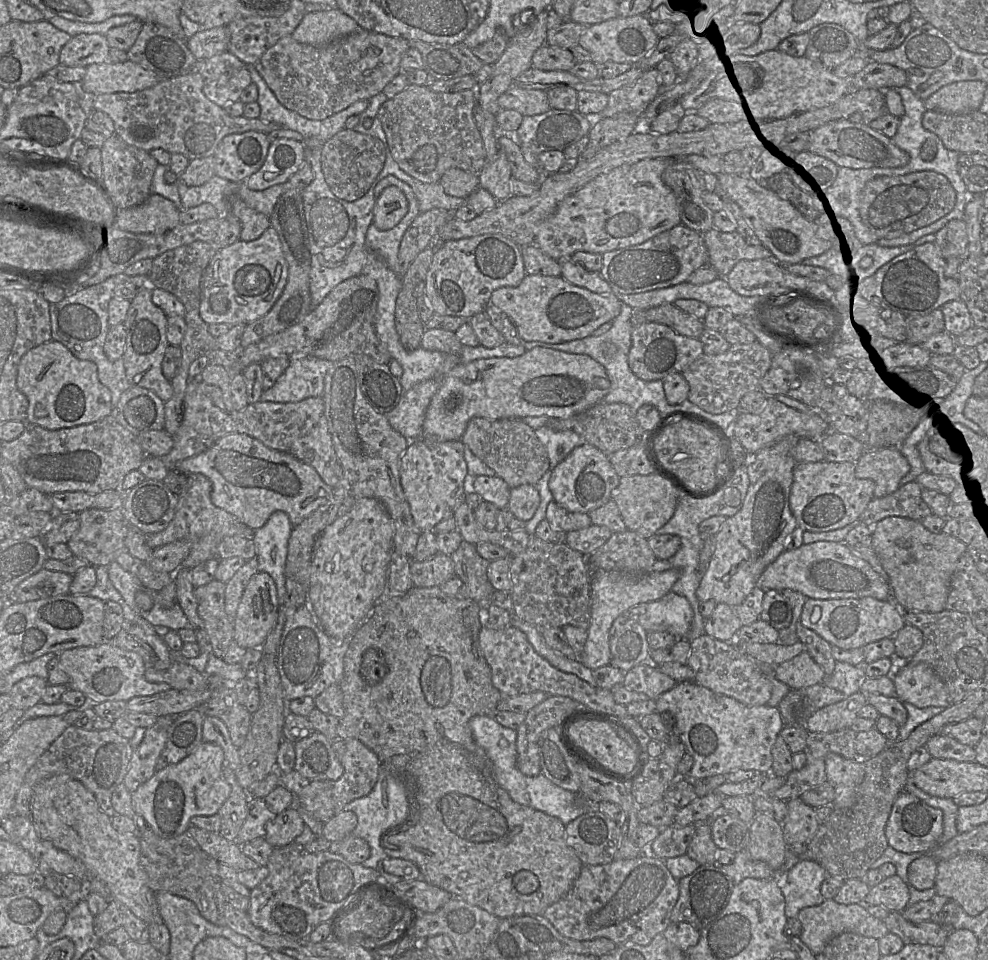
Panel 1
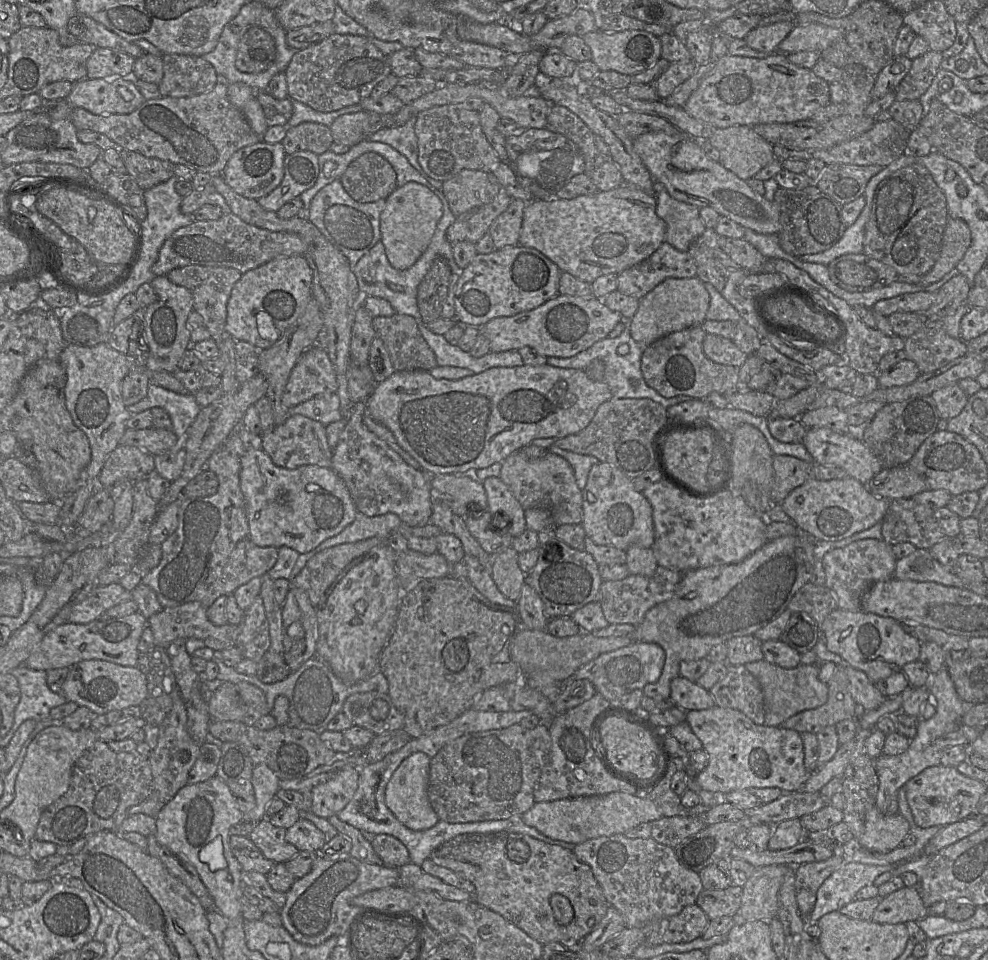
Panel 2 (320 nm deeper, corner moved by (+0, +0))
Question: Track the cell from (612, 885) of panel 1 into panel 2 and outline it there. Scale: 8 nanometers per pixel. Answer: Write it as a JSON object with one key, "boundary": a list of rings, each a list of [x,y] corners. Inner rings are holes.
{"boundary":[[[697,903],[688,905],[671,917],[650,922],[642,927],[645,944],[687,943],[701,938],[710,919]]]}

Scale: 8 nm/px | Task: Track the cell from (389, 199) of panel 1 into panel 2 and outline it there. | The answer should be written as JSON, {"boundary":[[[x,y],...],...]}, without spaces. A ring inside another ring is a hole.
{"boundary":[[[408,182],[397,187],[387,198],[380,216],[380,242],[390,265],[397,270],[410,268],[429,245],[443,208],[440,199],[426,186]]]}

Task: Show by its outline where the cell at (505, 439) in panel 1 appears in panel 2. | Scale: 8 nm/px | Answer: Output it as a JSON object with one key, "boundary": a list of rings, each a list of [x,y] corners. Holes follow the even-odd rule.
{"boundary":[[[549,450],[544,456],[535,459],[528,458],[521,452],[514,452],[501,464],[499,478],[507,485],[525,510],[548,509],[555,526],[582,523],[582,490],[576,484],[573,468],[563,457]]]}

